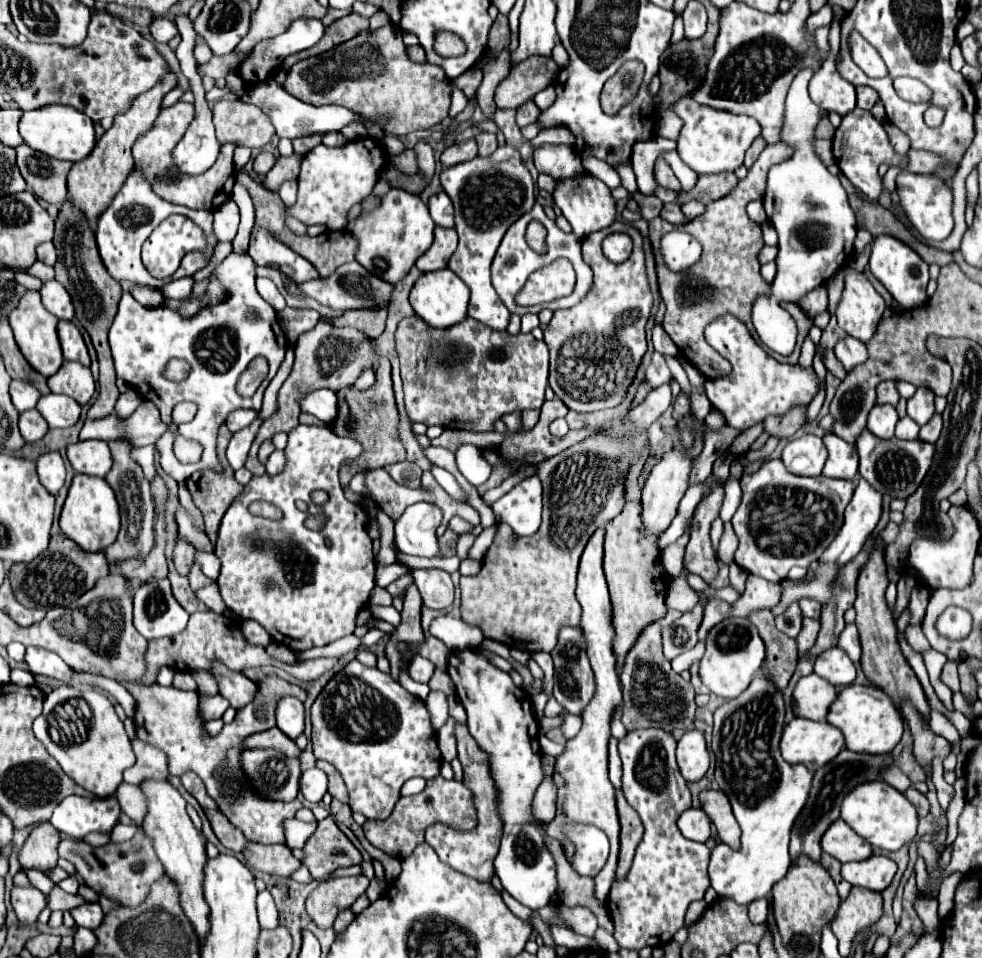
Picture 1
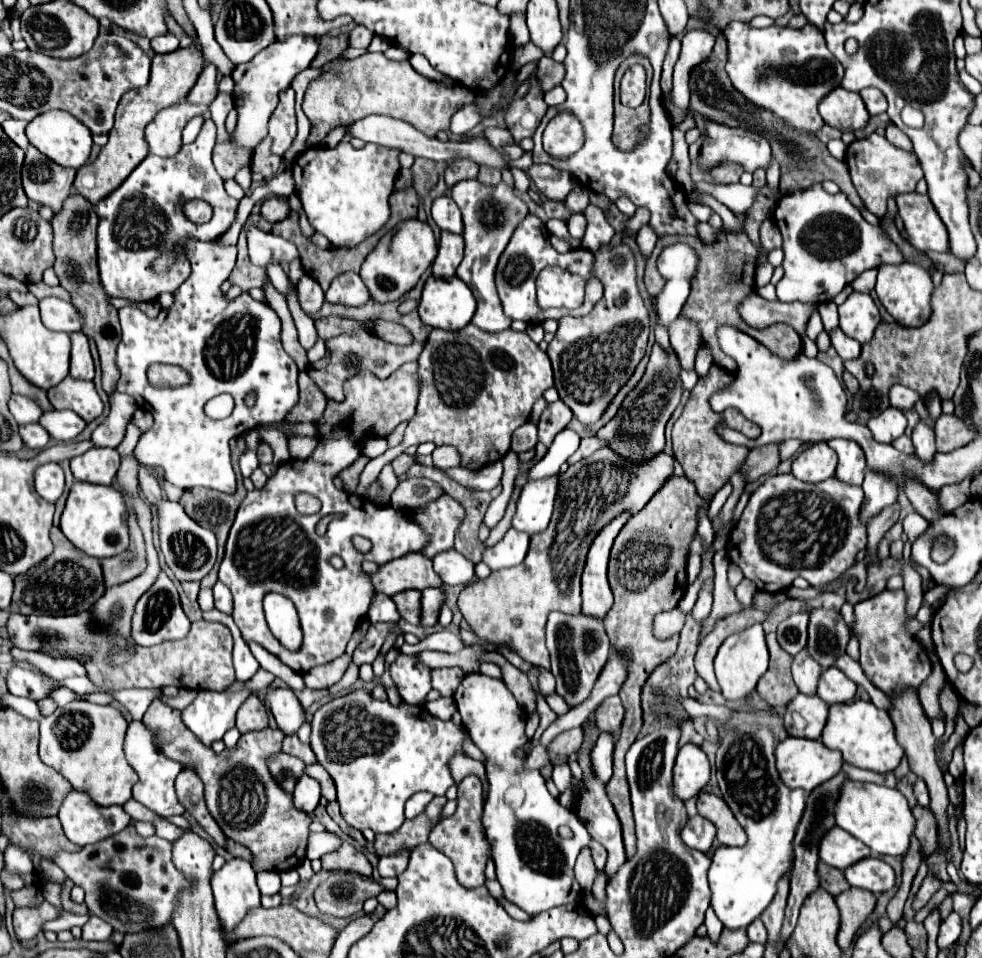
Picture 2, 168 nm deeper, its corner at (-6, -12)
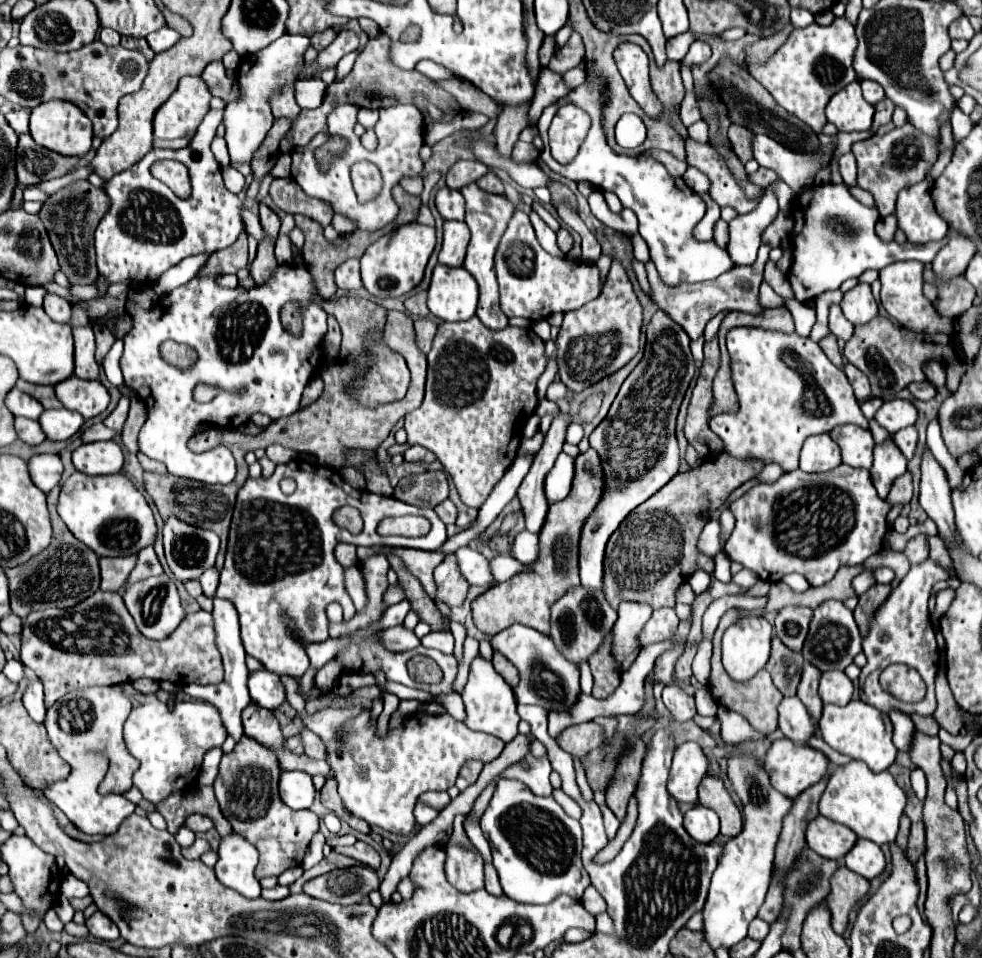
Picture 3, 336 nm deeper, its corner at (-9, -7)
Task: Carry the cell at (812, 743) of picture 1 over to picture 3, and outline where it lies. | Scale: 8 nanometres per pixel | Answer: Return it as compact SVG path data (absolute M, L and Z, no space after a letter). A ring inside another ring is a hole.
M782 737L782 739L776 739L772 743L772 747L768 749L766 759L764 759L764 767L766 767L768 775L770 775L772 787L776 787L786 797L796 799L804 789L808 789L814 783L818 783L820 779L824 779L824 775L828 771L828 757L822 751L812 749L810 745L794 743L790 739Z

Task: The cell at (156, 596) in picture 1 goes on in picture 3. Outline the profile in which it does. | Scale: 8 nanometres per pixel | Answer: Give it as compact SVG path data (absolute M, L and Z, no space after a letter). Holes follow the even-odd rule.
M158 575L158 577L150 577L144 581L138 581L134 585L130 585L124 593L124 603L130 611L130 615L136 621L136 627L142 635L150 637L150 639L164 639L168 637L172 631L176 631L176 627L180 625L180 621L184 619L186 611L180 605L180 595L178 589L174 585L174 581L168 575Z

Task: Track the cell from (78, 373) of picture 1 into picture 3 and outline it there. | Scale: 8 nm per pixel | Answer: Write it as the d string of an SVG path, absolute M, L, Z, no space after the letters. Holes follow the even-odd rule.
M72 375L70 379L60 381L54 389L60 403L66 409L78 411L84 419L100 415L110 403L110 395L100 381L82 381Z

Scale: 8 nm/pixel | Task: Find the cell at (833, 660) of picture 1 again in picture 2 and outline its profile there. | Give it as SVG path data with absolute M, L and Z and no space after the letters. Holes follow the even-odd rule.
M833 666L829 670L823 670L817 686L817 696L827 704L843 704L853 700L855 690L857 690L855 682L849 680L839 668Z

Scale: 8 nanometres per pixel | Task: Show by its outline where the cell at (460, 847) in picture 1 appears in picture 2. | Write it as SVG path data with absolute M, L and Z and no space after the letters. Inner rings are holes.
M465 776L457 784L457 810L453 816L443 818L429 834L429 842L443 852L455 866L455 878L465 888L477 888L485 882L485 864L491 858L489 842L485 840L485 830L481 830L483 812L483 788L477 776Z

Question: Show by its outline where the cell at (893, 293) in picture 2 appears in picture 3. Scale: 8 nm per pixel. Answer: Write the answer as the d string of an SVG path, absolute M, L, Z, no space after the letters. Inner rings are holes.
M896 261L880 271L880 299L884 309L888 311L890 317L894 317L902 327L916 331L916 333L954 333L958 331L958 323L950 321L946 317L940 317L934 309L934 305L924 297L922 287L924 287L924 265L916 261Z

